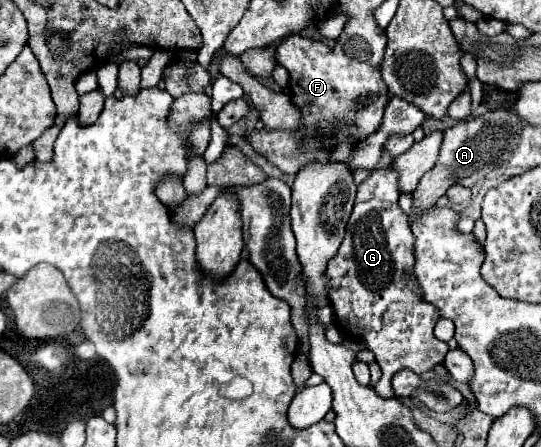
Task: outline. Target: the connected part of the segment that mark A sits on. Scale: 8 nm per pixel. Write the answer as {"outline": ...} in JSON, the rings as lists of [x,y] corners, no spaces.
{"outline":[[[490,110],[488,114],[458,122],[454,128],[448,128],[444,132],[444,142],[440,148],[438,162],[434,164],[432,170],[428,170],[422,176],[418,188],[414,190],[416,214],[434,206],[436,200],[444,196],[452,184],[462,184],[470,188],[472,184],[482,180],[488,172],[492,172],[502,162],[506,162],[510,158],[510,152],[520,142],[522,128],[524,128],[524,122],[520,122],[520,118],[516,118],[512,110]]]}

